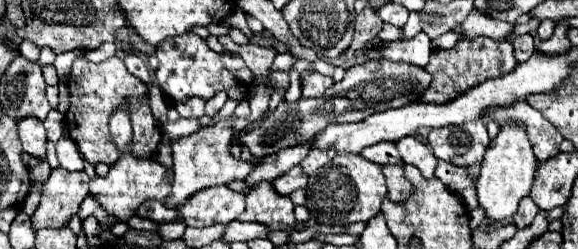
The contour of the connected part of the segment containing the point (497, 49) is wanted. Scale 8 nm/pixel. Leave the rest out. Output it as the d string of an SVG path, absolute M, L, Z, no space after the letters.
M464 39L464 41L458 41L452 49L432 51L428 67L430 67L430 73L434 75L434 85L426 89L426 95L422 95L420 101L450 103L458 95L466 93L470 87L476 87L486 79L494 79L510 73L516 67L516 59L514 59L514 47L508 41L498 43L494 39L472 39L472 41Z

